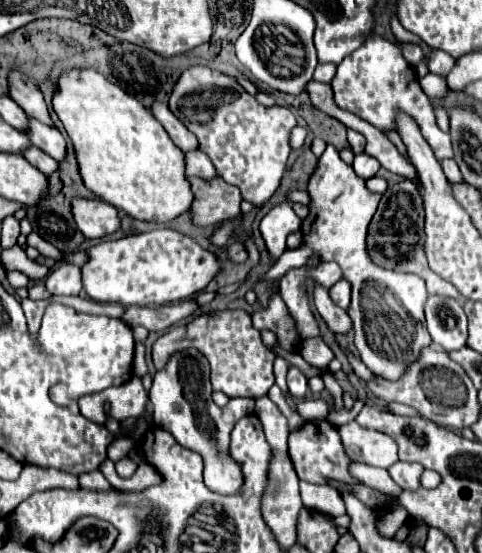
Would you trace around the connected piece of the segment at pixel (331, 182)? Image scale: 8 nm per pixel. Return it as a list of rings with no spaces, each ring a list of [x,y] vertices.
[[[327,144],[307,190],[311,196],[311,212],[301,222],[303,246],[297,250],[285,250],[279,262],[269,270],[269,276],[281,278],[283,272],[301,268],[307,256],[315,252],[319,252],[325,262],[337,262],[345,280],[353,286],[349,316],[353,320],[355,346],[361,360],[371,372],[381,374],[387,380],[397,380],[405,372],[405,366],[417,360],[421,348],[431,344],[431,336],[425,326],[427,288],[419,276],[383,270],[369,260],[365,236],[381,194],[373,194],[365,188],[365,180],[355,174],[353,166],[339,158],[335,146]]]

